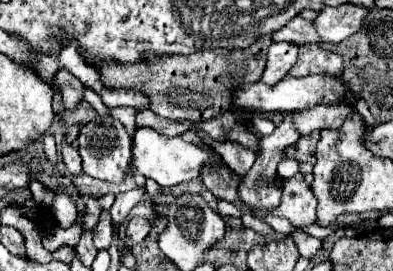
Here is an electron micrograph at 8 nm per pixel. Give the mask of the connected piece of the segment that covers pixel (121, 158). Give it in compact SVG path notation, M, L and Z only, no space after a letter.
M97 116L91 122L85 122L81 126L79 138L79 154L83 158L83 172L105 180L105 182L121 182L125 178L125 172L129 168L129 158L131 158L131 136L127 134L125 126L111 118L111 116Z

